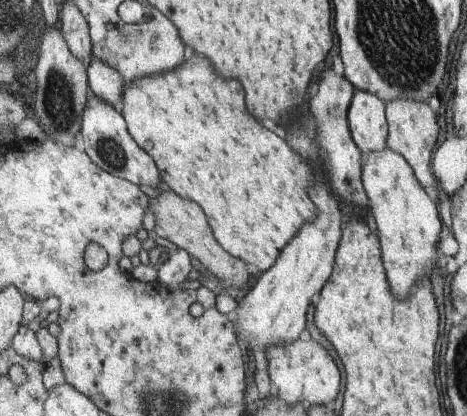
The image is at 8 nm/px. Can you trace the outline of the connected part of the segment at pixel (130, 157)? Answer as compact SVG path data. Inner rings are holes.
M91 92L82 114L83 150L105 170L115 176L129 179L141 186L151 186L156 191L164 188L162 176L155 159L139 146L130 133L125 117L111 103Z

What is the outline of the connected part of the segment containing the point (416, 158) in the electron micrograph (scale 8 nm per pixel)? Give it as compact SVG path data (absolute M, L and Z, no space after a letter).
M393 99L386 104L386 117L389 130L387 131L387 146L396 153L404 156L408 164L414 169L414 175L419 180L423 188L435 190L437 183L431 168L429 168L429 160L431 160L431 150L437 142L437 134L439 128L435 124L435 116L431 112L431 108L427 106L427 102L416 101L411 99Z

